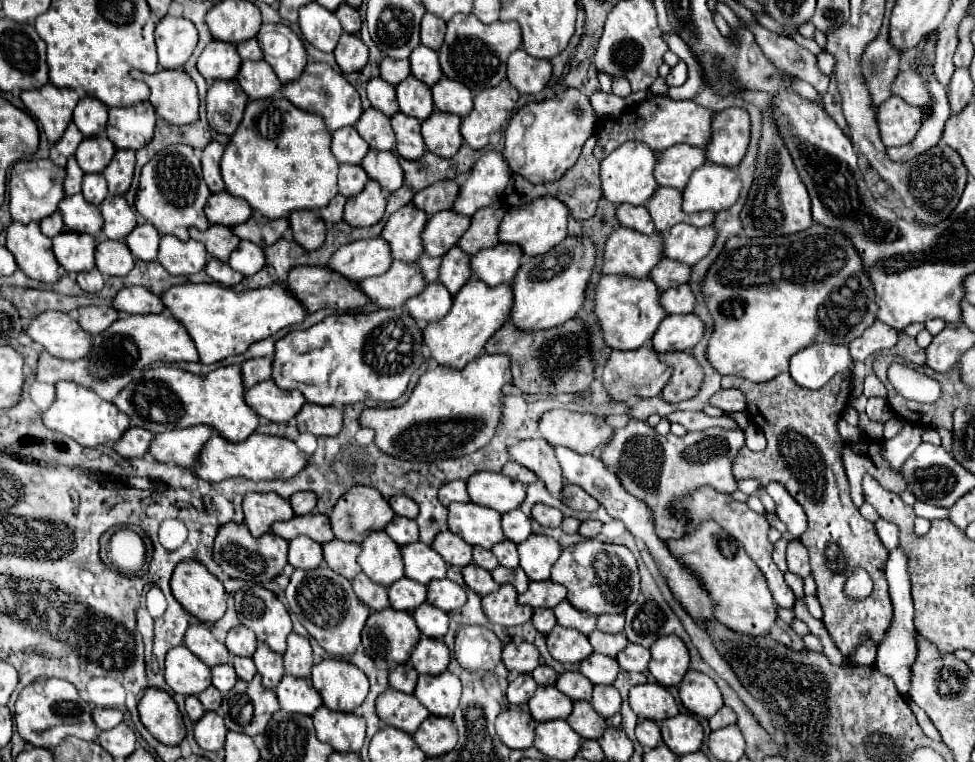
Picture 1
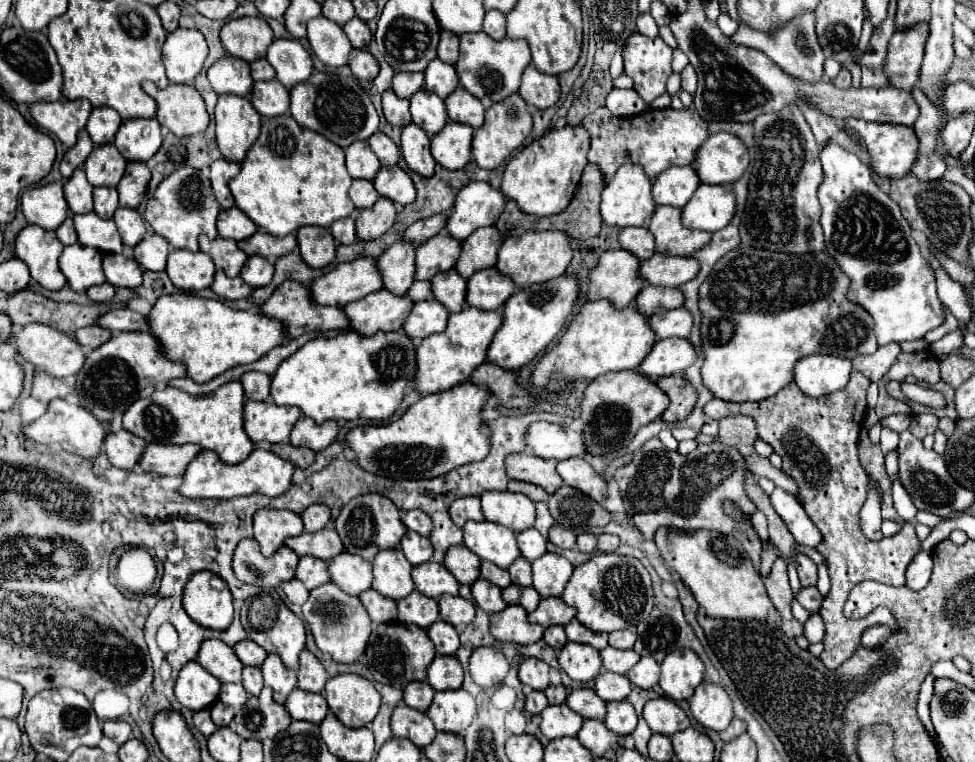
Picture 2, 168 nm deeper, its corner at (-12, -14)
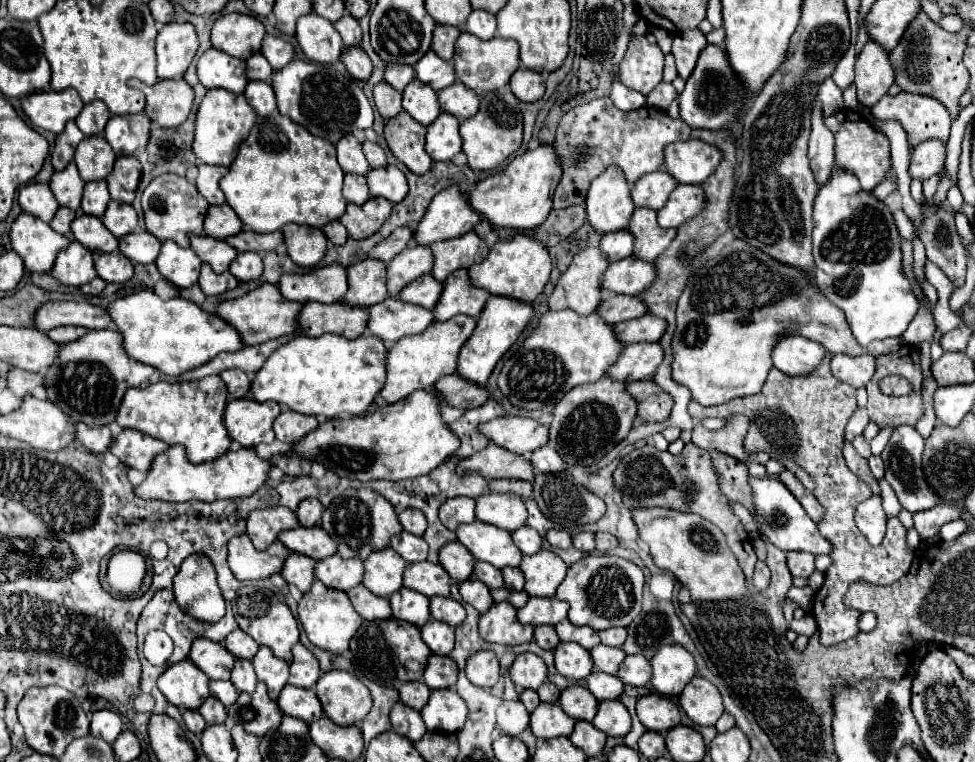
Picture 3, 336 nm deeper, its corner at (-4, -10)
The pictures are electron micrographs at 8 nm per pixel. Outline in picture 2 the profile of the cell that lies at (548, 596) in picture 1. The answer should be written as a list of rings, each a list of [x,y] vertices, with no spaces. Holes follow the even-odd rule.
[[[546,597],[540,599],[538,609],[528,615],[528,621],[538,623],[542,627],[552,627],[552,625],[566,625],[574,617],[576,617],[574,607],[566,605],[560,597]]]

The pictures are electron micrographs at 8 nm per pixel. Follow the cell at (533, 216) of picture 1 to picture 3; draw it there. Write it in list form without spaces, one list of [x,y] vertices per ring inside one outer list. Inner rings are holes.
[[[516,235],[508,243],[496,243],[482,263],[468,269],[468,277],[470,277],[470,285],[480,287],[490,295],[532,303],[544,291],[544,285],[550,279],[550,269],[552,269],[552,261],[548,249],[534,239],[528,239],[526,235]]]

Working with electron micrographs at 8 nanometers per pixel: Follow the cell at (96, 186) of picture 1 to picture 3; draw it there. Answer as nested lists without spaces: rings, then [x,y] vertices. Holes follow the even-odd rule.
[[[92,181],[92,183],[84,185],[84,195],[82,195],[82,211],[84,213],[86,213],[86,209],[92,209],[92,213],[88,213],[88,215],[102,217],[108,203],[110,203],[110,193],[108,193],[104,181]]]

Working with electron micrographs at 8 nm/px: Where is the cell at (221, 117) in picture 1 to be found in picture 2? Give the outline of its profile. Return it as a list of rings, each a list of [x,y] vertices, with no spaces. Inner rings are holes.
[[[220,95],[216,103],[216,143],[224,159],[240,163],[260,133],[260,115],[246,97]]]

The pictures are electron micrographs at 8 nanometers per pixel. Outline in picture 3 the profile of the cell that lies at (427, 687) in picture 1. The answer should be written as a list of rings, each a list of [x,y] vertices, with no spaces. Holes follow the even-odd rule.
[[[436,689],[430,693],[430,701],[420,711],[428,731],[456,733],[466,721],[466,703],[454,689]]]

